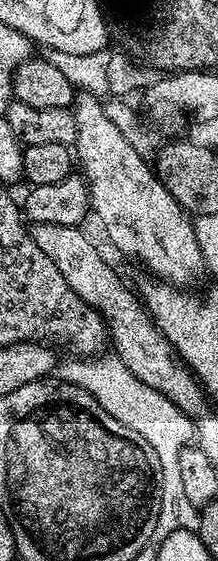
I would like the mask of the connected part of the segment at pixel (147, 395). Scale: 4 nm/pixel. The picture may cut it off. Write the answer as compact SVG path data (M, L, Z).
M85 356L70 357L70 362L62 361L56 367L55 374L62 382L70 382L83 388L119 424L127 424L131 432L139 432L155 448L155 456L159 456L161 465L161 515L157 517L156 537L163 539L175 529L178 529L177 514L173 509L177 502L183 499L183 483L179 481L179 452L184 446L190 445L195 438L195 422L190 415L184 414L167 396L163 396L155 388L143 384L115 356Z

